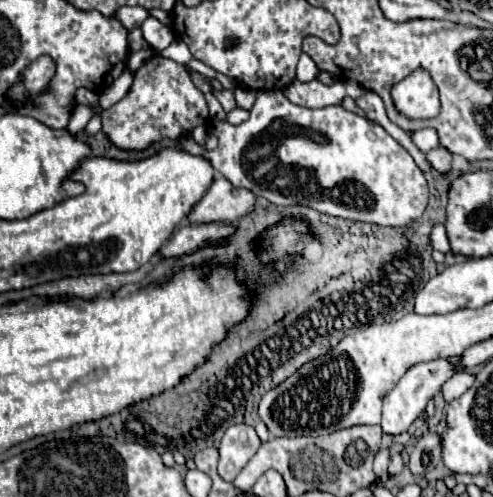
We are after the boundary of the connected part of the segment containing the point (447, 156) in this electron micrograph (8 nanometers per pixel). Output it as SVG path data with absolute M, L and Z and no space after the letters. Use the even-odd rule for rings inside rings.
M443 147L429 151L426 153L426 157L440 173L447 173L453 168L453 154Z

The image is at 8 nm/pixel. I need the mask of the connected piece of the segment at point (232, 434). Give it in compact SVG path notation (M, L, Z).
M232 425L218 451L220 451L220 463L218 463L218 473L224 481L234 481L236 475L242 471L242 467L252 459L252 455L258 451L260 439L250 425Z

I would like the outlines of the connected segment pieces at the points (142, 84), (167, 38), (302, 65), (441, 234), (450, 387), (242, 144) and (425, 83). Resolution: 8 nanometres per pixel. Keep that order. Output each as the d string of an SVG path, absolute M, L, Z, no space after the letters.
M162 55L150 57L136 73L134 73L134 85L130 93L114 103L110 109L102 111L102 133L108 137L112 145L116 145L122 151L144 151L152 143L158 143L164 137L170 137L172 141L178 141L182 135L190 135L198 125L208 125L210 113L208 113L208 103L204 99L204 93L192 83L190 73L186 71L184 65L166 59Z
M148 17L142 23L142 35L144 35L144 39L148 41L148 45L154 51L162 51L174 41L172 31L166 25L162 25L158 19L154 19L154 17Z
M304 53L298 61L298 67L296 67L296 79L298 81L312 81L312 79L318 79L318 73L320 73L320 69L316 67L316 63Z
M436 225L436 227L432 229L432 245L434 245L434 249L438 249L438 251L442 251L442 253L448 253L448 251L450 251L444 225Z
M464 369L456 371L444 385L442 385L442 393L444 393L444 401L450 403L456 397L460 397L462 393L466 393L472 387L472 381L476 379L474 373L468 373Z
M258 91L256 95L256 103L250 111L250 119L240 123L240 125L233 126L227 121L218 121L212 125L212 131L216 137L218 137L218 147L212 149L212 151L206 151L204 147L200 147L192 137L182 137L180 143L182 147L192 153L192 155L198 155L198 157L208 157L208 161L212 163L214 169L218 169L232 185L236 187L242 187L242 189L248 189L252 193L256 193L258 197L264 197L268 199L270 203L274 205L306 205L306 207L312 207L320 213L328 213L328 215L334 215L334 217L344 217L344 219L352 219L352 221L368 221L368 223L376 223L376 225L382 225L382 227L404 227L408 225L410 221L418 219L424 209L426 209L426 203L428 203L428 185L426 185L426 179L424 179L424 173L422 169L414 163L414 159L410 157L410 153L400 147L380 125L374 125L370 123L368 119L356 115L356 113L350 113L346 111L344 107L324 107L324 109L308 109L308 107L300 107L300 105L292 105L282 91Z
M416 69L392 85L392 99L408 119L432 119L440 113L438 89L426 69Z

